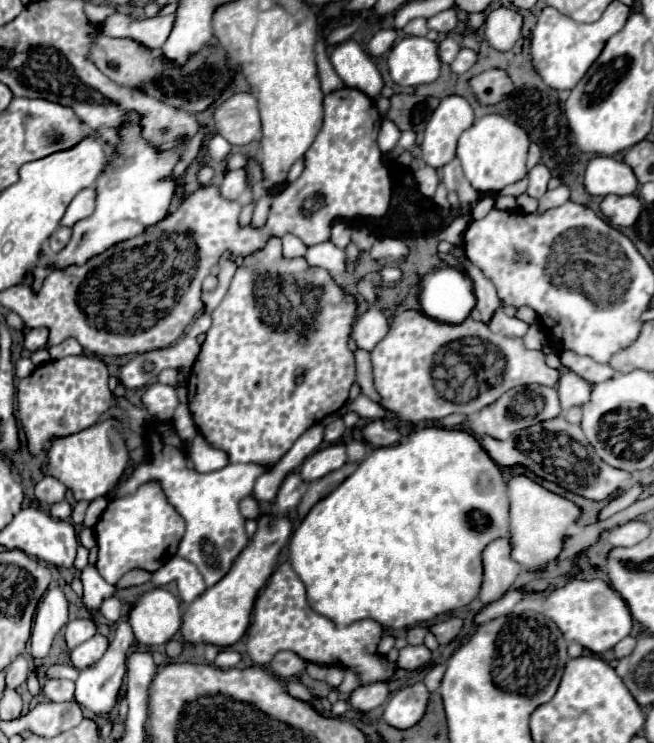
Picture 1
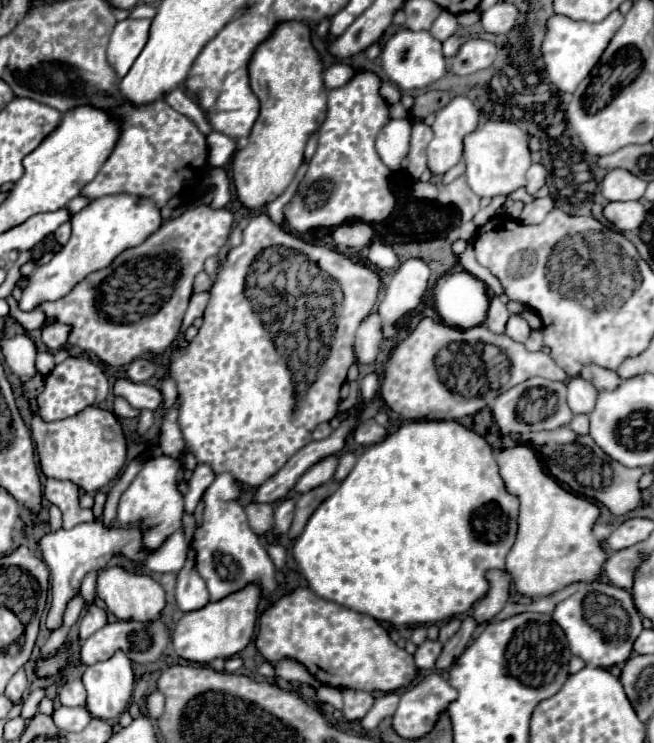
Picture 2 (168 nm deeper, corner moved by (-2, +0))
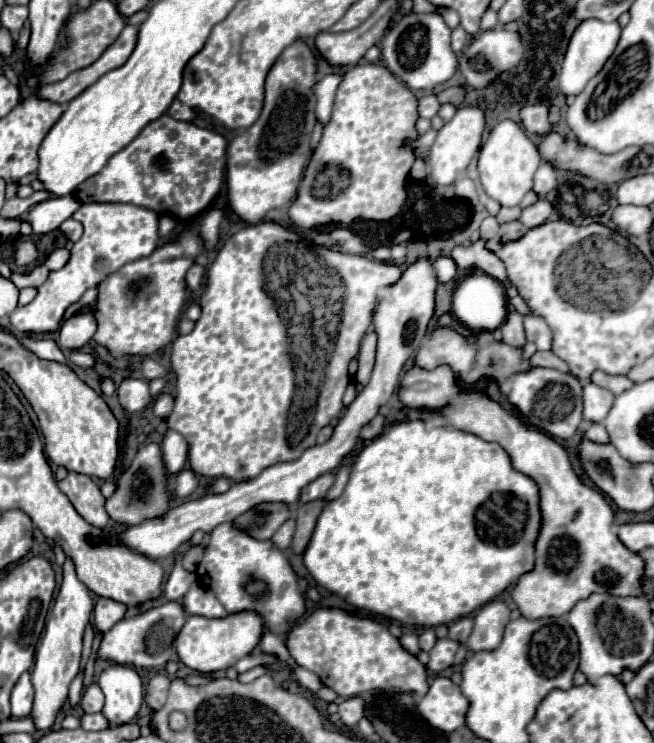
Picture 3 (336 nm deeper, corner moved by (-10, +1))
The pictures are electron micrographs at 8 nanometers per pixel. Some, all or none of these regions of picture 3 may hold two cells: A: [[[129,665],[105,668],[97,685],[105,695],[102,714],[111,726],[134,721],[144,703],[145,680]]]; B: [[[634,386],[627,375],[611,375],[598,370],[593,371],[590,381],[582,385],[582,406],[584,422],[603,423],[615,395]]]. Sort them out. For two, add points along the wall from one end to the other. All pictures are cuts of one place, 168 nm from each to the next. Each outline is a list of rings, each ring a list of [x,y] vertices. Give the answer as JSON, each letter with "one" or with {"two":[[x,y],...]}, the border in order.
{"A":"one","B":{"two":[[590,381],[604,387],[614,395]]}}

